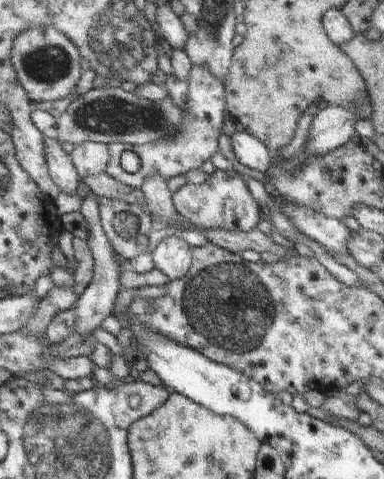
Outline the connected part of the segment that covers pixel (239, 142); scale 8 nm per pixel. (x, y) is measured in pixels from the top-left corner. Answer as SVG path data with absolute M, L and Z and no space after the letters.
M245 130L233 132L229 137L231 151L237 162L248 169L266 174L273 164L272 153Z

